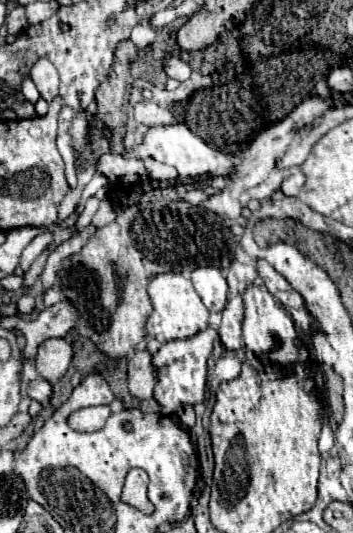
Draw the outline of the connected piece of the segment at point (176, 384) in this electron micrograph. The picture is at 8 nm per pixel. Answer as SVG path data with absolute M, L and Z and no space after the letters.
M206 329L184 341L168 341L160 347L160 351L152 357L152 365L156 369L156 385L154 399L162 405L164 415L176 413L176 409L184 403L202 403L206 395L206 375L208 375L208 357L212 353L214 331Z

